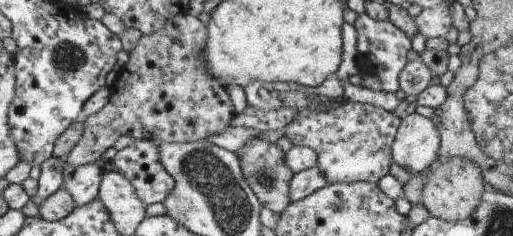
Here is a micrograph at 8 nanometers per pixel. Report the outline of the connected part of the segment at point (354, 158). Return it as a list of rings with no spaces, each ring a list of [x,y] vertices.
[[[342,100],[337,108],[320,110],[307,107],[301,109],[289,124],[282,129],[284,136],[289,138],[295,147],[307,147],[317,153],[318,161],[316,168],[321,170],[329,183],[352,183],[355,181],[369,181],[378,183],[383,176],[389,174],[390,166],[393,164],[392,144],[395,140],[400,122],[402,120],[392,112],[370,105],[368,103],[354,103]]]

